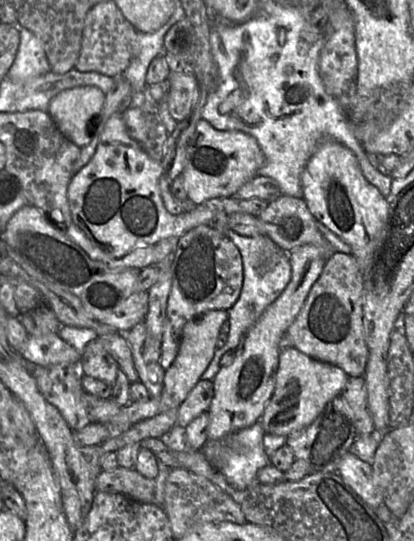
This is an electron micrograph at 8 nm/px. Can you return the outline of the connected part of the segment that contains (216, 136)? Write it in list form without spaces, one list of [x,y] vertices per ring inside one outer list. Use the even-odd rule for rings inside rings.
[[[201,118],[188,144],[181,175],[188,198],[200,205],[209,200],[234,196],[264,164],[265,156],[252,135],[241,131],[220,131]]]

